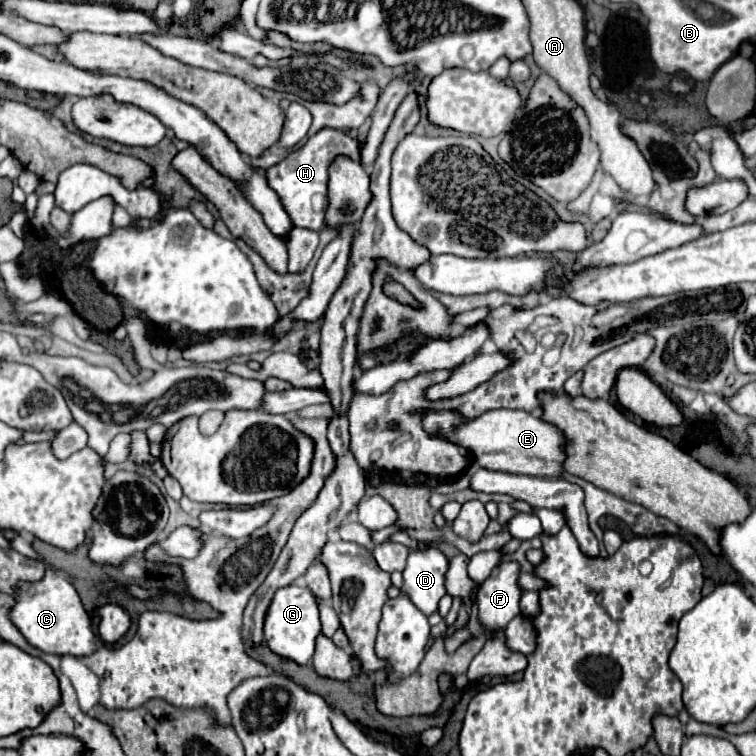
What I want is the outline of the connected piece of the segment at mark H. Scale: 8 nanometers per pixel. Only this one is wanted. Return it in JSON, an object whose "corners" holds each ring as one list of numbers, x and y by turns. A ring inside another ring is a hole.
{"corners":[[320,129,320,133,312,135,300,149,292,151,284,161,264,171,268,185,272,185,272,191,280,197,280,201,284,201,284,209,288,209,288,217,292,217,296,227,306,227,312,231,322,229,324,211,328,205,328,165,332,165,332,161,340,155,360,161,358,139,338,129]]}

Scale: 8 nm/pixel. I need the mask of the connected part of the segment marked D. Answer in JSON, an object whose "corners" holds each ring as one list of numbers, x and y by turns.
{"corners":[[436,547,412,551,404,569,404,593,426,615,438,611,440,599,446,595,448,559]]}

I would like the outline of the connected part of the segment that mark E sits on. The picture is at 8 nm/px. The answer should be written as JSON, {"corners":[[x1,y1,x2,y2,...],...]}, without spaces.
{"corners":[[492,409,472,421,462,421,462,417,454,411,442,411,424,415,422,425,430,433,440,431,450,441,468,447,474,453,474,461,484,469,546,479,560,479,564,473,564,469,560,469,560,457,564,457,564,453,560,453,560,445,564,445,560,429,552,429,552,425,532,417,526,411]]}

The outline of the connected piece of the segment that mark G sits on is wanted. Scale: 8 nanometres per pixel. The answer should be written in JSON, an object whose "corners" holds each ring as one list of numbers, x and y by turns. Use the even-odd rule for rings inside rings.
{"corners":[[288,585,276,591,272,605,266,613,264,623,264,643,284,659,292,659,300,665,308,665,312,661,312,653,316,647,316,637,320,635,320,609,318,597,300,585]]}

